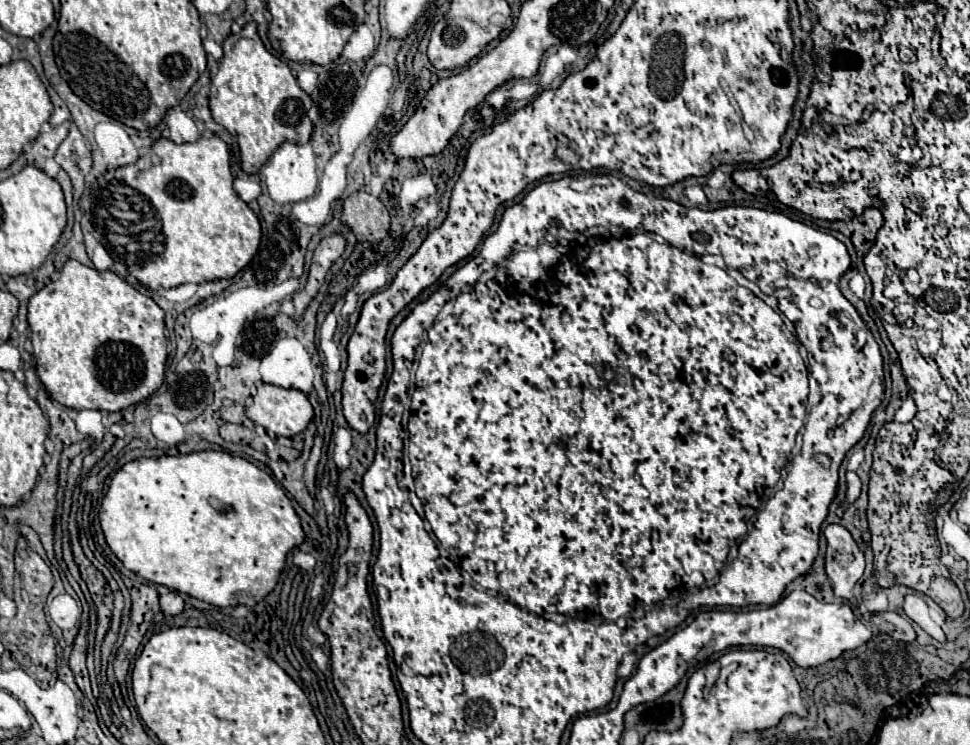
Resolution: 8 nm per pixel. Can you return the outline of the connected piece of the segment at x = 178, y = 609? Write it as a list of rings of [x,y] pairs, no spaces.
[[[171,590],[169,594],[161,596],[161,612],[163,612],[163,614],[177,616],[177,614],[183,612],[183,608],[185,608],[185,602],[183,602],[183,598],[181,598],[177,592]]]

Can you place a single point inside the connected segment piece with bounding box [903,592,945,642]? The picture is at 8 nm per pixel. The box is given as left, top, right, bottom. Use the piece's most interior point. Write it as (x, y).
(915, 607)

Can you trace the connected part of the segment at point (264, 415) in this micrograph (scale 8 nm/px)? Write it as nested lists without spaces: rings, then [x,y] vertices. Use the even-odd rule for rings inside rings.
[[[259,384],[257,394],[245,408],[245,416],[277,436],[301,434],[313,418],[313,406],[299,390],[285,390],[273,384]]]

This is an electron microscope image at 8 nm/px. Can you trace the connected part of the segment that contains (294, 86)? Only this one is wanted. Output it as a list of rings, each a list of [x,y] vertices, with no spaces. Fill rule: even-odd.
[[[249,22],[243,26],[241,32],[229,34],[223,40],[223,58],[219,62],[217,74],[211,78],[211,90],[209,90],[209,108],[211,116],[217,124],[225,126],[233,136],[239,140],[241,150],[241,168],[247,174],[255,174],[261,170],[261,166],[271,158],[271,154],[281,146],[283,142],[295,142],[295,144],[307,144],[311,136],[311,120],[307,116],[309,108],[313,106],[313,100],[309,94],[305,94],[297,78],[291,74],[289,66],[275,58],[261,42],[257,34],[257,24]]]

